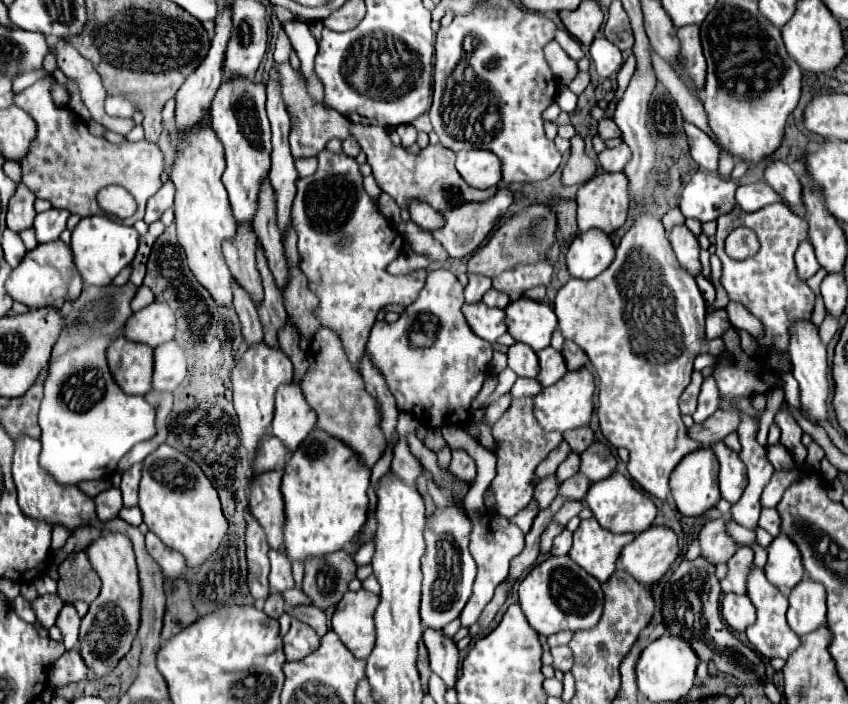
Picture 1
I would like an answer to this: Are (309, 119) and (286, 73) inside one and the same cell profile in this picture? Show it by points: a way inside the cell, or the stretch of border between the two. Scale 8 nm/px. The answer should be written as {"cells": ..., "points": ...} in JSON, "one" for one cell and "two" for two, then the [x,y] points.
{"cells":"one","points":[[299,97]]}

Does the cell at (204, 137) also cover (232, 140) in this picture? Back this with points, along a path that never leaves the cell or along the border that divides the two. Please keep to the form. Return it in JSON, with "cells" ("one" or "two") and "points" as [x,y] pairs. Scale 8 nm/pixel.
{"cells":"two","points":[[208,122],[224,149],[226,169],[222,176],[222,182],[227,190],[235,220]]}

